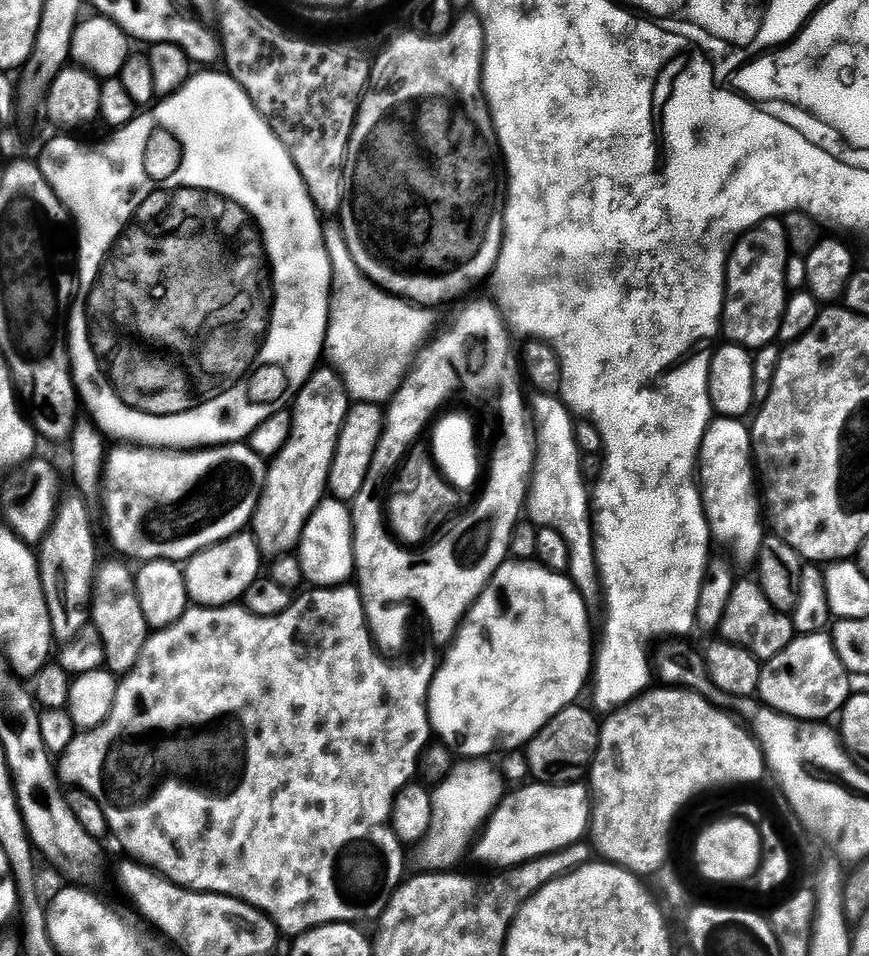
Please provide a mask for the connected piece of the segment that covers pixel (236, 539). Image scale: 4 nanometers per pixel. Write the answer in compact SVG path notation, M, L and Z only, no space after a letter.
M248 530L202 550L183 565L189 601L193 605L206 608L223 608L226 604L237 603L244 597L246 590L250 590L252 583L261 579L260 563L260 548L255 536Z

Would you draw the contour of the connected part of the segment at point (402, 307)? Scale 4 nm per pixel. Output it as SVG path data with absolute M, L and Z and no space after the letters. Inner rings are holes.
M339 223L324 224L324 245L332 267L332 308L328 311L327 359L332 359L329 360L331 367L339 372L353 401L387 405L413 367L414 357L433 335L432 316L428 313L431 311L384 291L368 279L360 268L357 257L352 257L353 249L346 246L344 229Z

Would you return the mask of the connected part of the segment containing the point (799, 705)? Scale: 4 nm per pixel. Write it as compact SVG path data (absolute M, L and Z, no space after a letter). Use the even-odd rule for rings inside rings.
M827 631L797 635L770 661L760 669L759 699L783 716L793 716L795 720L827 721L827 716L835 717L843 708L853 691L850 673L840 663L832 637Z

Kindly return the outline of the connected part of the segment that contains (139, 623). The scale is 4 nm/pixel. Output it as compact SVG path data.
M124 564L99 565L96 583L92 586L91 627L99 634L104 647L104 663L107 671L123 678L138 662L142 646L146 646L150 629L136 594L136 577L133 569Z

